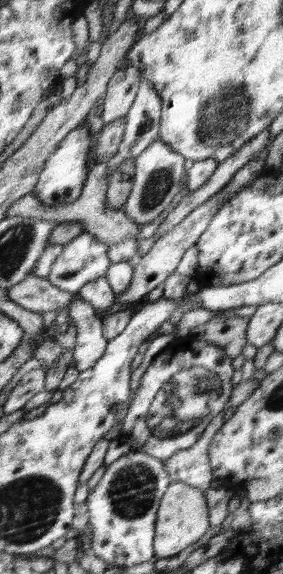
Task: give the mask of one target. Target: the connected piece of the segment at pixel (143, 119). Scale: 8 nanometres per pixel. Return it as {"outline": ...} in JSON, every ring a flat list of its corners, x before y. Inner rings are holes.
{"outline":[[140,77,135,100,125,116,125,130,118,152,106,163,109,176,126,160,137,159,160,138,161,105,153,84]]}

